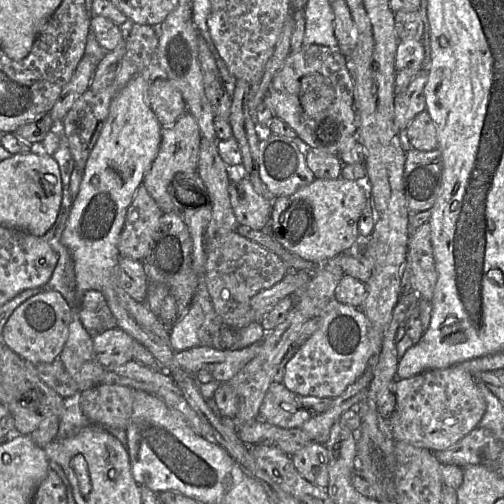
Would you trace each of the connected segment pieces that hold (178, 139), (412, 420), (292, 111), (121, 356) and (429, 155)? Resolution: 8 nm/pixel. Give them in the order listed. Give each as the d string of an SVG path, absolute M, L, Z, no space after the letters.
M189 111L182 114L172 126L162 128L161 135L159 150L144 178L143 184L163 213L177 212L181 216L181 212L173 203L169 186L177 173L197 171L202 135L196 119Z
M456 364L429 370L407 379L396 379L397 404L390 417L395 441L438 452L449 449L476 428L482 419L486 402L473 374Z
M310 44L302 46L298 52L290 53L286 58L282 68L272 79L265 96L265 102L273 112L273 117L276 116L286 122L296 132L298 137L301 138L312 149L320 150L330 154L336 154L339 156L339 151L342 145L346 143L349 138L357 137L358 119L354 108L354 85L347 67L346 57L338 49L331 49L318 44Z
M114 328L92 337L95 357L104 367L121 365L133 360L135 339L125 331Z
M410 147L406 152L403 184L410 213L430 210L436 202L442 181L441 151L420 151Z

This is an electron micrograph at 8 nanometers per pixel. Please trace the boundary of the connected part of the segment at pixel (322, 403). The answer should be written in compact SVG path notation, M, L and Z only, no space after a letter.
M272 381L259 410L259 417L283 429L301 429L309 419L325 412L333 399L301 396Z

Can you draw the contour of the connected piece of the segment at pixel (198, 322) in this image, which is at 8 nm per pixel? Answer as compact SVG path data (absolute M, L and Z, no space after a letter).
M192 299L184 316L176 322L170 331L170 345L176 352L199 345L199 330L204 320L201 306Z

